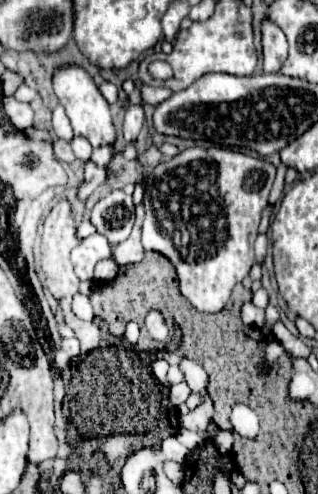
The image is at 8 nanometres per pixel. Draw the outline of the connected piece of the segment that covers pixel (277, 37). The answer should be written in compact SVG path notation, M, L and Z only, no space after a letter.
M266 16L260 26L262 32L262 56L264 56L264 72L278 72L288 54L288 42L284 32Z

